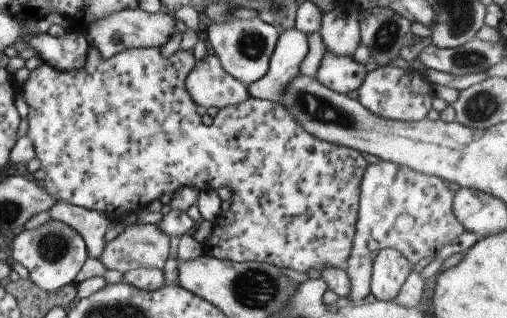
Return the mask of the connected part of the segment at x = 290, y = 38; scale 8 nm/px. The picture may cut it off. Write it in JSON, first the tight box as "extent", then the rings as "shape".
{"extent":[247,27,309,103],"shape":[[[293,27],[280,34],[268,73],[247,86],[250,97],[279,103],[288,84],[300,76],[300,65],[309,52],[308,34]]]}

